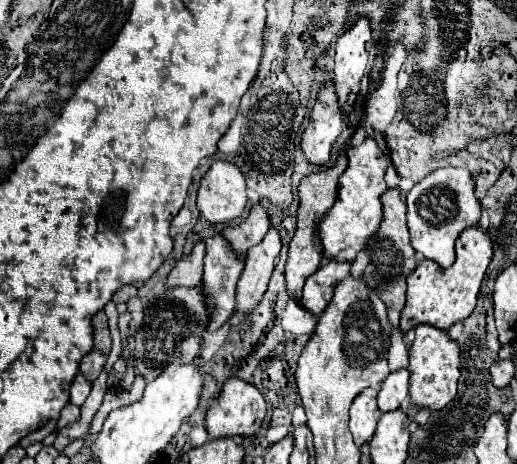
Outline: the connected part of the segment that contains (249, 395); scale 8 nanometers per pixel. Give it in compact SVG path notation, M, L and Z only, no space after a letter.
M229 377L217 395L217 401L209 407L205 427L207 427L207 433L211 439L247 437L247 435L253 435L259 431L265 411L267 411L267 403L263 399L261 391L253 383L243 381L239 377Z

